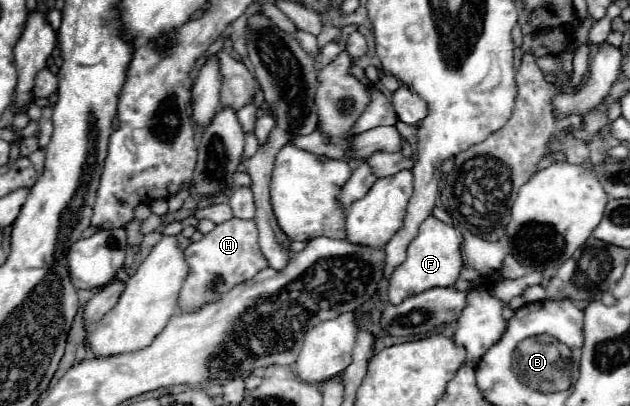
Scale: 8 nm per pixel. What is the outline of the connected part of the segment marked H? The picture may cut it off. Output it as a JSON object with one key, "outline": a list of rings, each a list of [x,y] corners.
{"outline":[[[231,218],[223,224],[217,224],[199,242],[191,242],[185,248],[185,260],[189,264],[189,276],[179,296],[179,306],[183,312],[195,312],[205,304],[215,302],[233,286],[253,278],[261,268],[267,268],[267,262],[259,250],[255,222],[241,218]]]}

